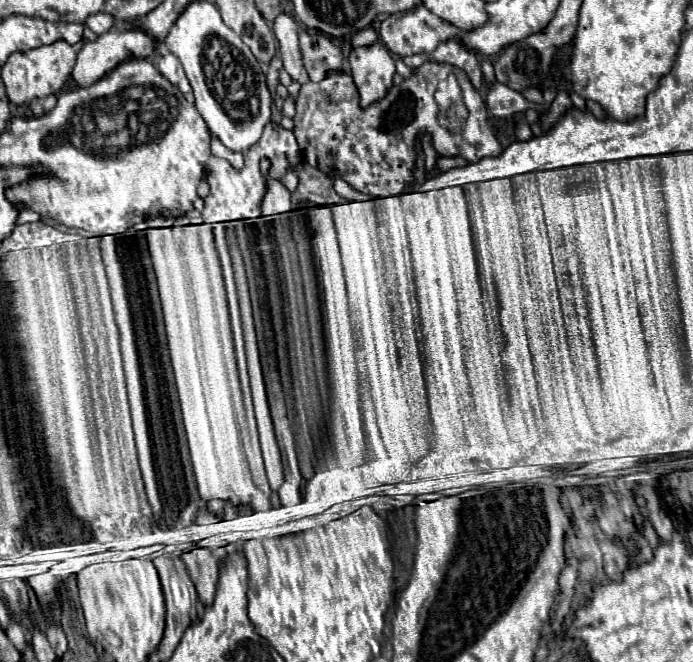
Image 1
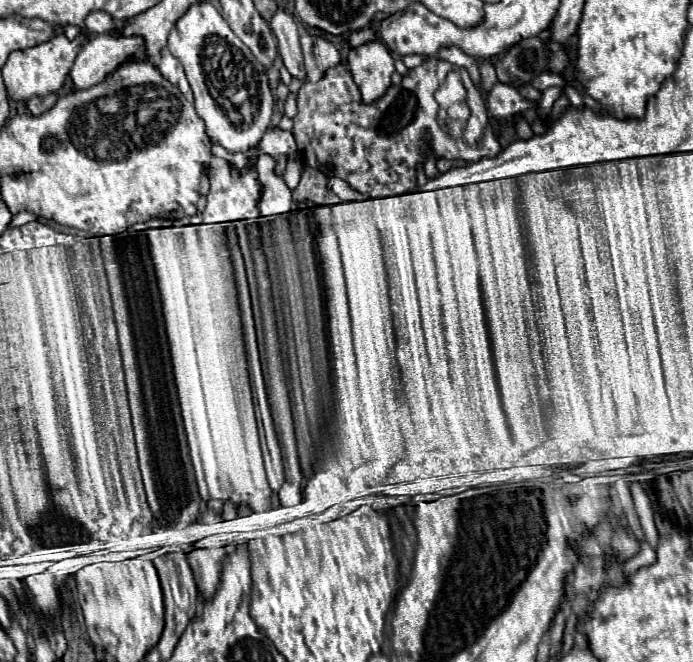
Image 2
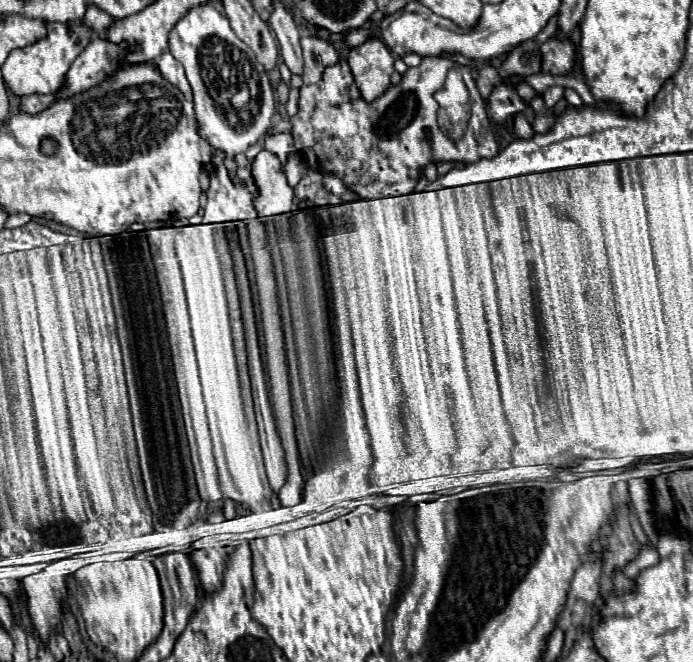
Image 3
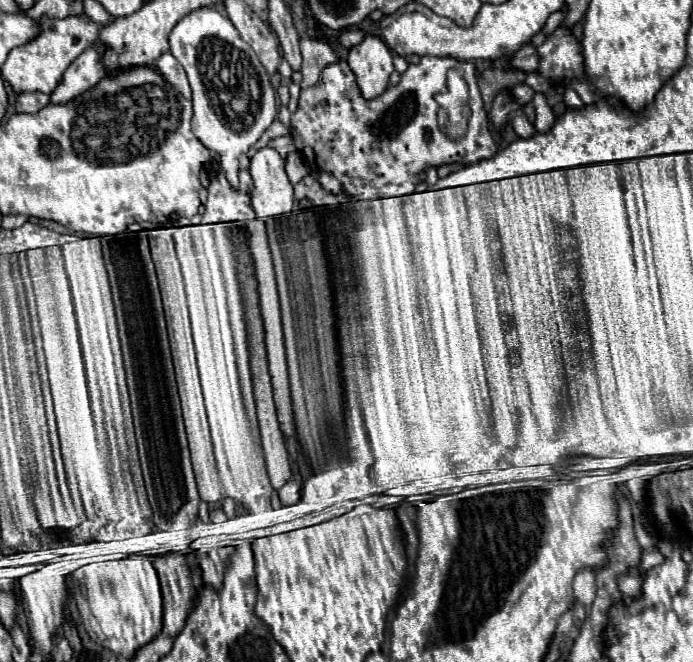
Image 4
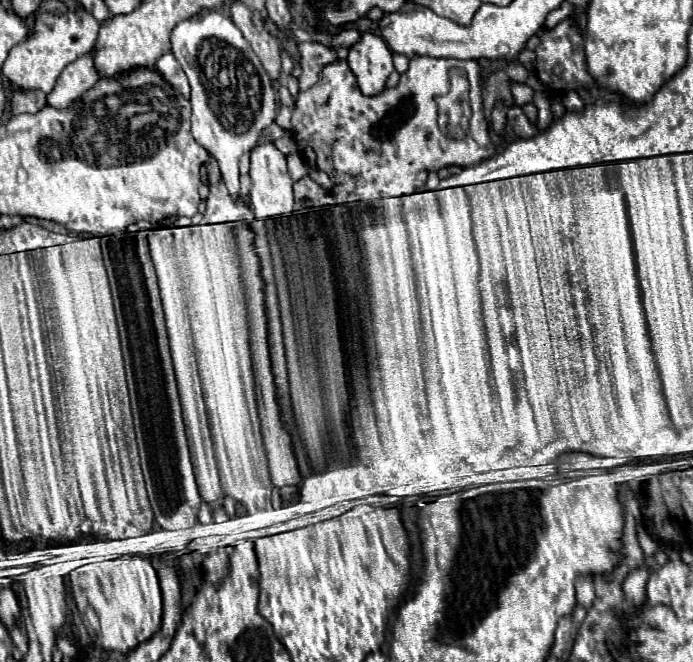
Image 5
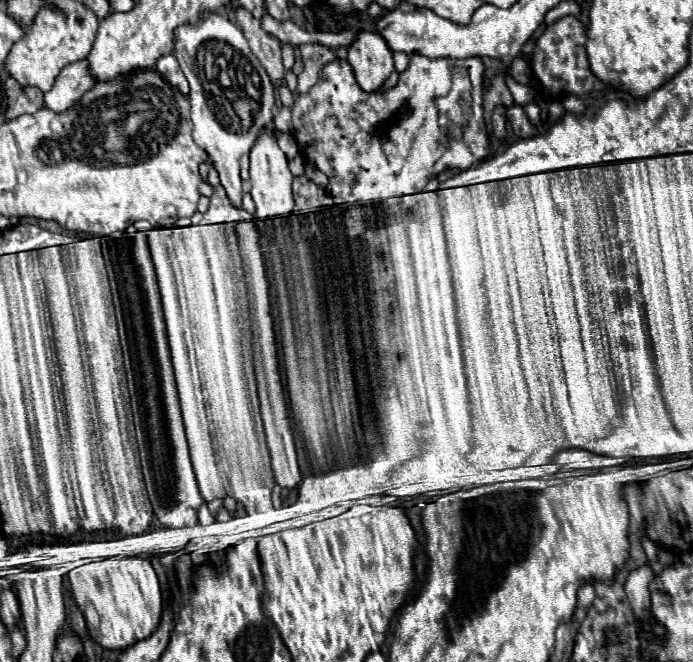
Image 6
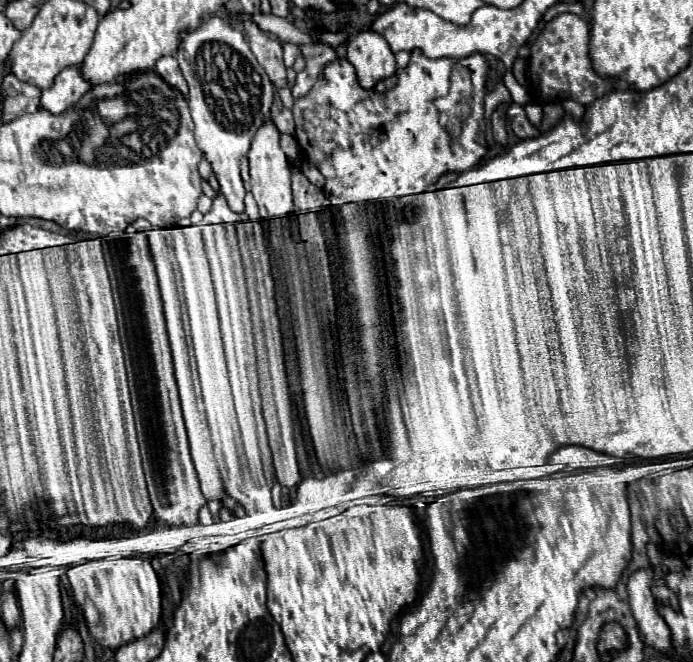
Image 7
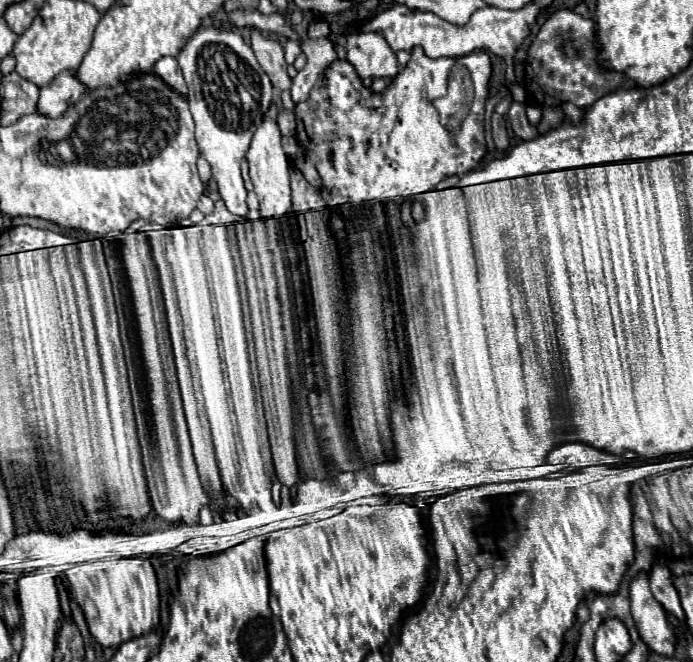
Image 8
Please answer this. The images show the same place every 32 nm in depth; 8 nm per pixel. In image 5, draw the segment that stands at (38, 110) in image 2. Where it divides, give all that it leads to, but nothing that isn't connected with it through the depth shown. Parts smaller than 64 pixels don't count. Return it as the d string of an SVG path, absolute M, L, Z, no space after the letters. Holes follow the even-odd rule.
M14 88L14 98L12 98L12 114L22 114L22 112L38 112L40 108L46 106L46 94L40 90L16 90Z

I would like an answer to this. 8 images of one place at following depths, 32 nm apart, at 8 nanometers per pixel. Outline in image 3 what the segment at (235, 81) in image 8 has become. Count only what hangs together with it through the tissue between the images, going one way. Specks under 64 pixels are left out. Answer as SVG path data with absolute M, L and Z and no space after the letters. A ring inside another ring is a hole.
M200 4L188 10L184 18L176 22L176 26L170 32L168 48L172 56L184 66L188 82L194 92L194 110L196 118L200 122L200 134L210 142L212 148L220 148L226 152L226 168L232 178L236 178L236 162L234 156L240 152L246 152L252 144L256 144L262 134L270 128L270 118L274 114L274 92L268 80L268 74L264 66L256 60L254 52L234 34L228 20L212 6L212 4Z

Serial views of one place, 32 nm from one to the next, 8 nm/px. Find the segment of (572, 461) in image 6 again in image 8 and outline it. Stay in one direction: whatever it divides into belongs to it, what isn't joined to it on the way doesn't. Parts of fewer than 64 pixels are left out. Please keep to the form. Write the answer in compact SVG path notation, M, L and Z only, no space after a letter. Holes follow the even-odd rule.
M570 442L570 444L560 444L558 448L554 448L548 454L546 462L548 464L566 464L572 470L580 470L580 468L586 468L586 466L600 466L600 464L618 466L618 464L624 462L624 458L596 450L596 448L586 446L586 444Z

